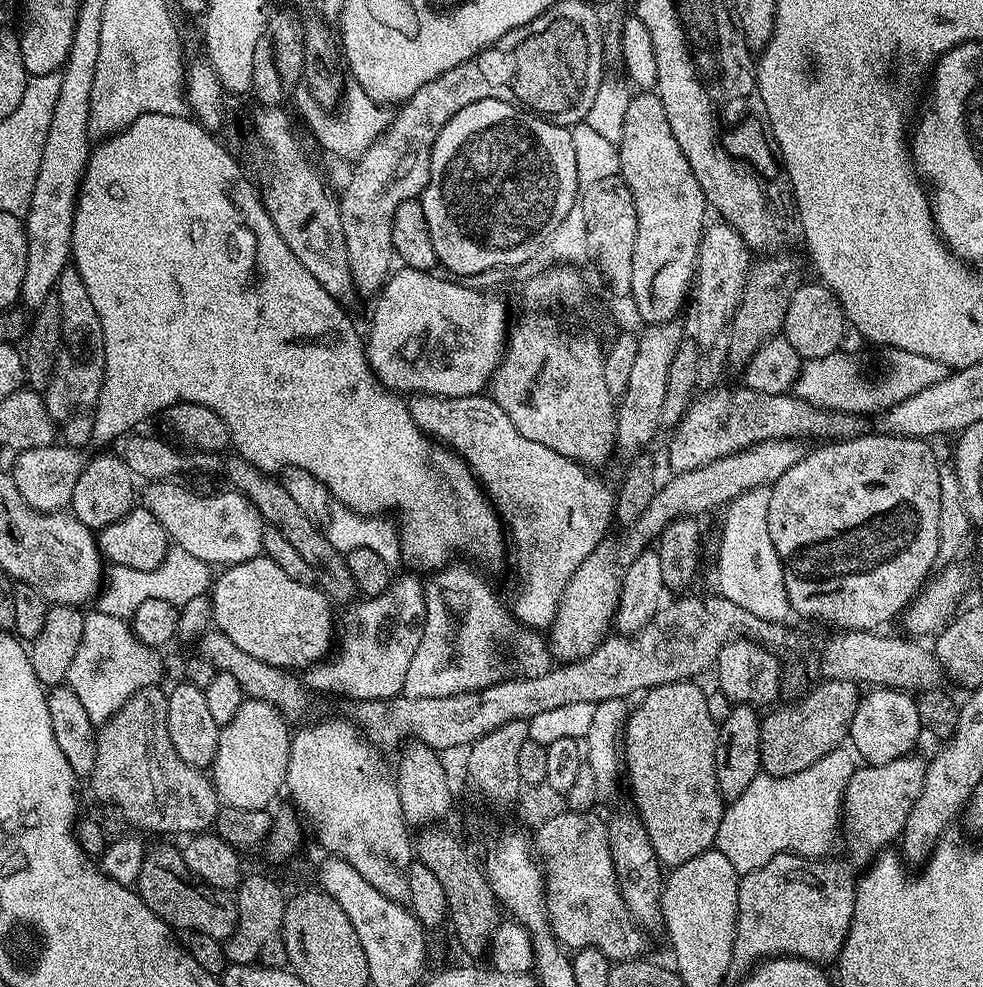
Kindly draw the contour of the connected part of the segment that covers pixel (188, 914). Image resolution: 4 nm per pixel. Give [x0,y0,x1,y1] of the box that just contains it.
[134,844,236,942]

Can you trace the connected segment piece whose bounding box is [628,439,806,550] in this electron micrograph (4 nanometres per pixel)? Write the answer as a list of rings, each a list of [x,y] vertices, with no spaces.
[[[799,439],[795,440],[767,440],[758,442],[754,446],[744,448],[740,452],[735,452],[733,456],[723,456],[698,470],[675,473],[663,485],[657,487],[656,493],[650,498],[650,504],[646,510],[630,526],[632,537],[628,544],[632,550],[640,550],[645,547],[653,538],[659,536],[668,523],[682,517],[699,517],[699,512],[704,512],[707,508],[720,508],[731,504],[734,498],[738,498],[747,488],[757,486],[771,486],[775,484],[794,462],[798,462],[804,457],[805,445],[802,446]]]

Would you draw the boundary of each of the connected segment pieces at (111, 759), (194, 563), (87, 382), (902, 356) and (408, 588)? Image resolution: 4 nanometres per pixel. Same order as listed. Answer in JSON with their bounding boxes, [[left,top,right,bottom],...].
[[90,686,222,834],[96,545,211,619],[43,266,104,422],[794,349,924,412],[303,579,426,701]]

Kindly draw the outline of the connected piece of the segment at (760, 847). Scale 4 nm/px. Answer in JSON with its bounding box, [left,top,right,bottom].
[714,746,854,874]

